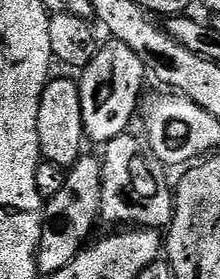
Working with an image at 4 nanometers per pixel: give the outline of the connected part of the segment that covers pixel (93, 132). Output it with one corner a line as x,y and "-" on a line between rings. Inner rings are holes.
116,40
98,49
97,55
80,71
79,85
83,104
83,128
90,143
104,144
115,136
126,133
137,114
137,101
141,98
141,85
145,82
147,67
141,57

